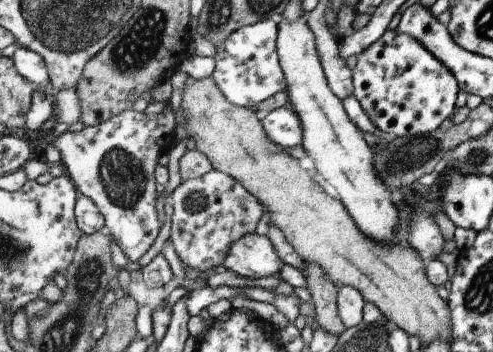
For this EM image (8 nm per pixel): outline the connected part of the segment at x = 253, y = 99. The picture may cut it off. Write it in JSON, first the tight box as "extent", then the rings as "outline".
{"extent":[212,17,287,108],"outline":[[[274,17],[241,27],[226,43],[217,45],[216,68],[212,76],[231,103],[254,108],[256,104],[287,90],[287,79],[278,53],[279,22],[280,18]]]}

